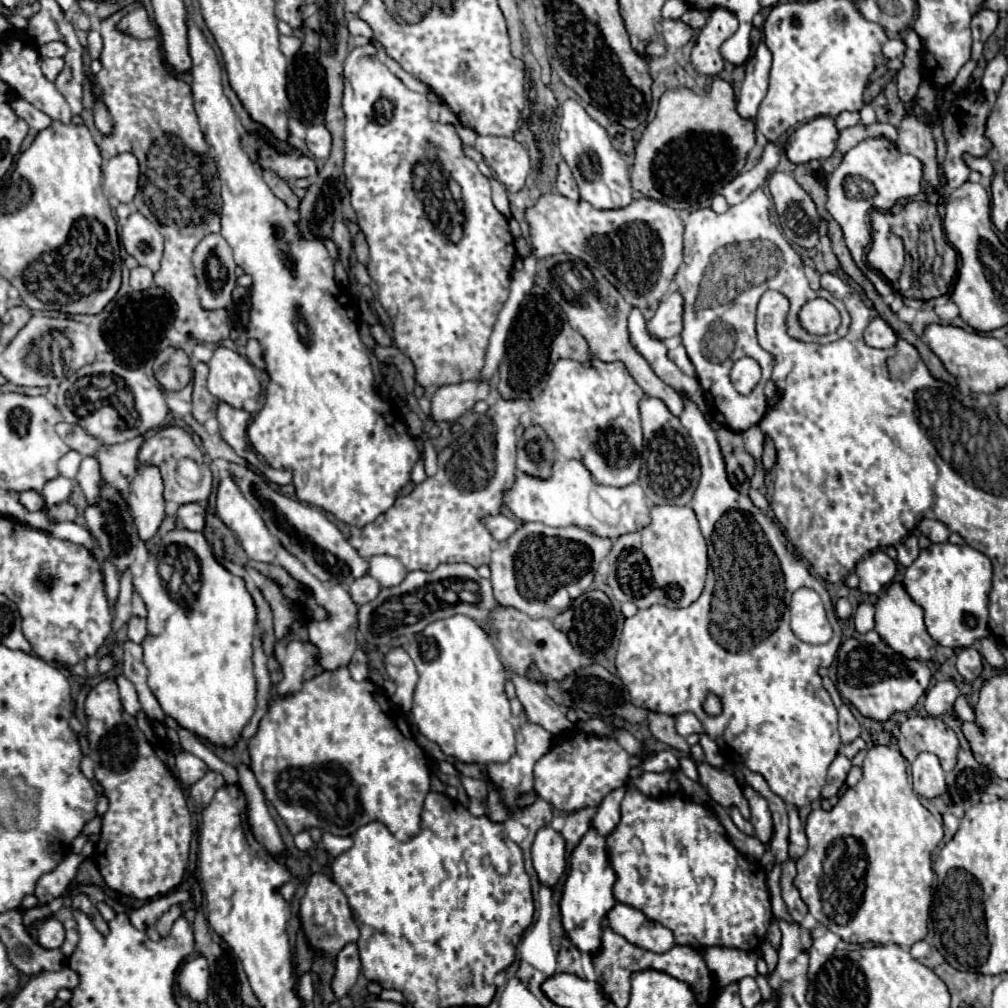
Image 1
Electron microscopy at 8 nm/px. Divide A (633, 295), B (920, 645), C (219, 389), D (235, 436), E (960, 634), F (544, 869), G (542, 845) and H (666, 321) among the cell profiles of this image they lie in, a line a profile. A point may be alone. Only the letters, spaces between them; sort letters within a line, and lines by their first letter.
A
B
C
D
E
F G
H

